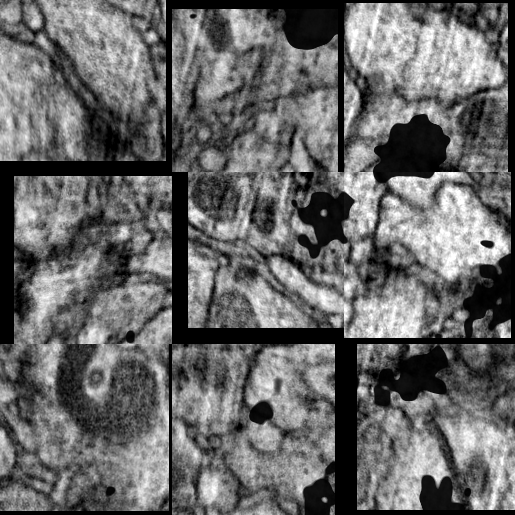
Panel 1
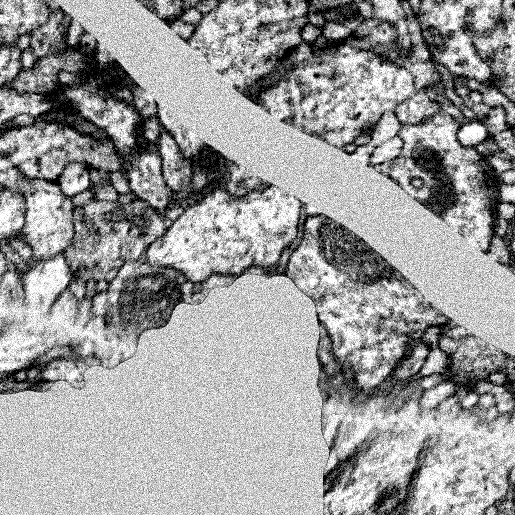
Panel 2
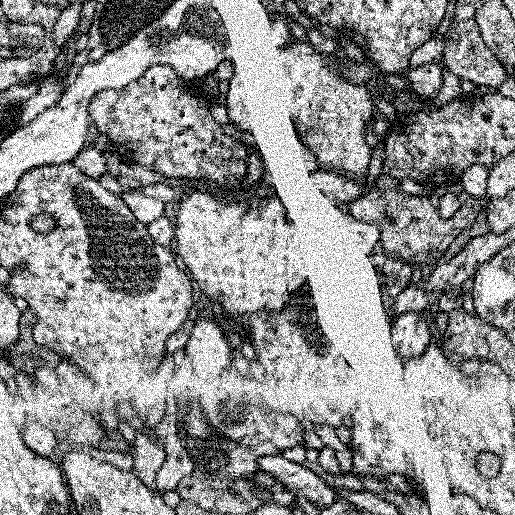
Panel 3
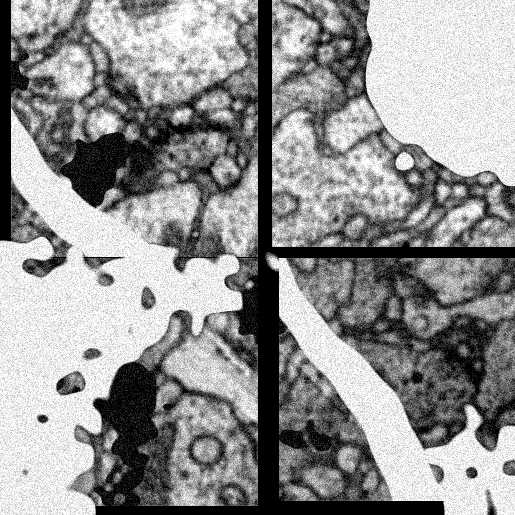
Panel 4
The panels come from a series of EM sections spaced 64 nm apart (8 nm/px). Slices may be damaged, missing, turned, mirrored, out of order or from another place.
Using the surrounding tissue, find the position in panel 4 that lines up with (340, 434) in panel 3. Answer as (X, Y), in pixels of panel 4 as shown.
(413, 174)

